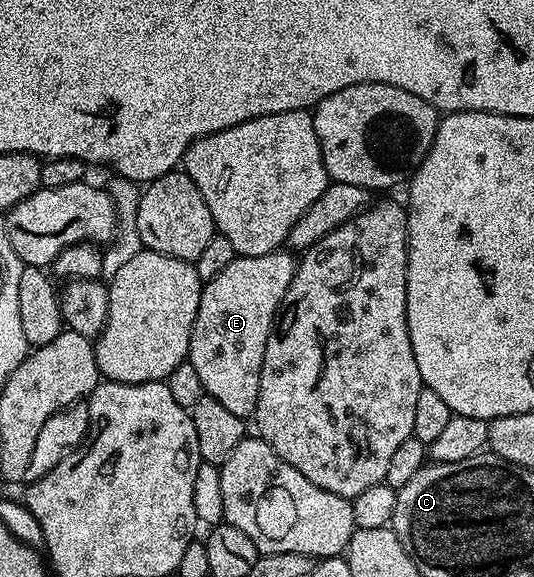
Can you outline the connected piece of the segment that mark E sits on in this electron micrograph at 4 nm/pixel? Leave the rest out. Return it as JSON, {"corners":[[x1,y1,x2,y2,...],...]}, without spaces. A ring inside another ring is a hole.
{"corners":[[289,251,254,257,238,256,225,270,219,271,215,279,206,281,201,286,199,311,195,315,195,323,191,331,187,360,191,363,191,367,195,367,199,380,203,382,205,396,219,399,219,403,223,403,223,407,227,407,231,415,249,419,257,412,259,379,263,371,263,355,267,347,267,339,273,331,281,302,287,295,287,287,291,287,291,279,296,270,297,261,294,254]]}

